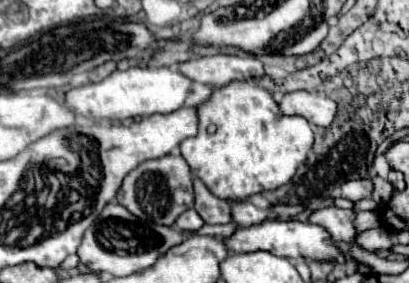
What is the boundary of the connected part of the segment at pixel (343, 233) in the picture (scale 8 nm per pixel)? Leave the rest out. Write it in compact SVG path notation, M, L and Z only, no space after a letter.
M329 206L329 208L315 210L309 216L309 222L323 226L331 234L331 238L335 238L335 242L341 242L341 240L347 242L347 240L355 238L353 218L355 218L353 210L343 210L343 208L337 208L337 206Z

